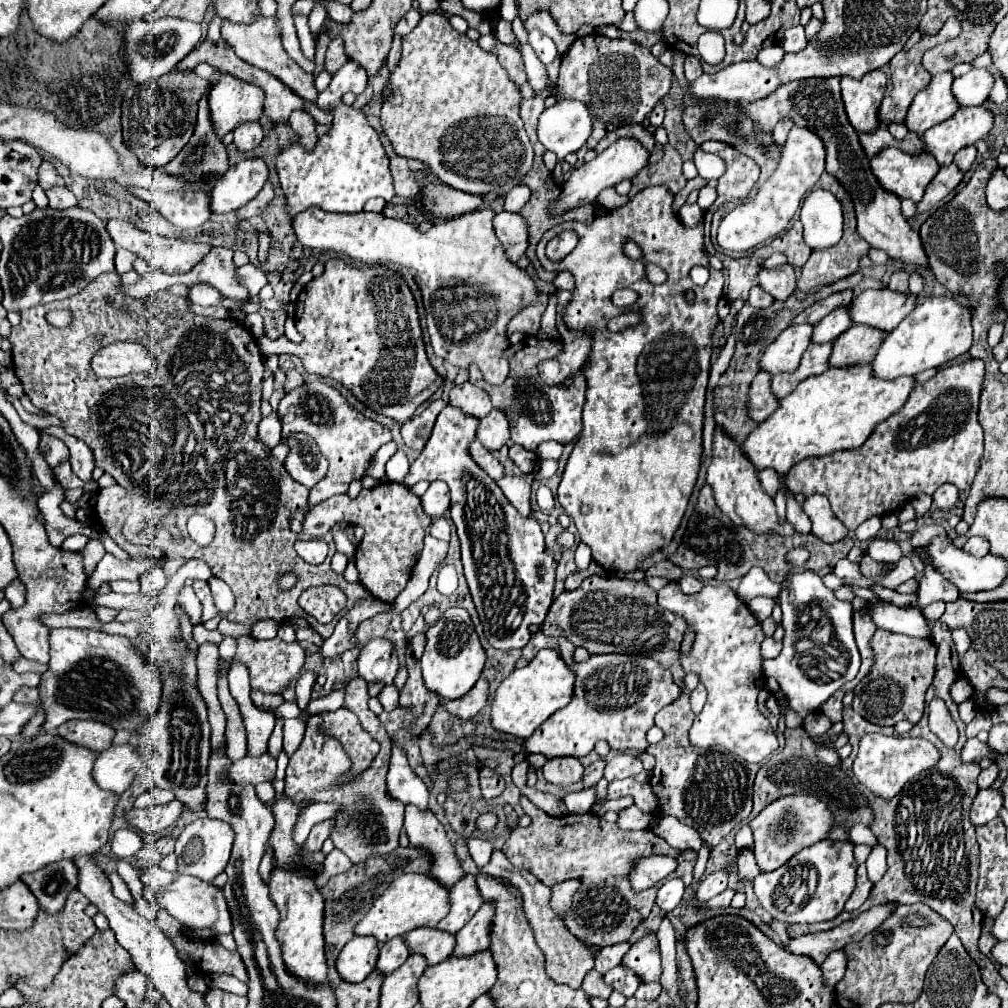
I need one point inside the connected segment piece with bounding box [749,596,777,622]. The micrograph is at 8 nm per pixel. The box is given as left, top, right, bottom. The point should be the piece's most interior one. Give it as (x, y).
(762, 606)

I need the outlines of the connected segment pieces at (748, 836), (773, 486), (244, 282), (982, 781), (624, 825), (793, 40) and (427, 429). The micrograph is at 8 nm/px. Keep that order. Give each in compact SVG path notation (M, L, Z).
M749 825L743 826L736 834L735 845L738 849L751 847L753 845L753 835Z
M759 470L757 474L759 474L761 486L765 488L765 492L775 496L777 494L777 472L775 470Z
M245 264L241 268L237 268L237 280L241 282L241 286L245 286L249 290L249 298L253 300L257 296L257 292L267 284L265 272L253 264Z
M991 764L987 770L981 770L981 774L979 774L979 778L977 778L977 784L979 784L979 788L983 790L983 788L989 788L995 778L997 778L997 766Z
M631 805L619 812L618 826L623 830L642 830L649 827L650 814L645 814L635 805Z
M795 26L795 28L785 30L781 46L783 46L785 52L799 52L799 50L803 50L807 46L807 38L805 38L803 26Z
M437 398L437 400L429 402L429 406L427 406L419 416L411 418L409 422L405 422L405 424L401 426L401 436L403 436L405 446L421 452L423 446L425 446L425 442L427 442L429 436L431 436L431 430L433 430L433 424L435 424L437 414L439 414L445 406L447 406L447 404L445 404L441 398Z

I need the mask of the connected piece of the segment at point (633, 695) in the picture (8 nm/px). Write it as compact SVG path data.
M599 654L591 656L587 662L575 666L577 672L577 682L575 682L575 696L573 700L557 710L549 720L545 720L527 740L527 752L539 752L545 754L547 758L555 756L585 756L589 754L597 740L607 740L613 750L637 750L645 752L649 748L649 742L645 738L647 730L655 726L653 718L655 714L675 702L681 696L681 688L673 682L673 676L669 670L661 668L655 660L651 658L635 658L635 656L625 656L625 654Z

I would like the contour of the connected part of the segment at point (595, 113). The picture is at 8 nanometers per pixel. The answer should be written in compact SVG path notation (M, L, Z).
M601 34L577 38L573 46L563 54L557 76L557 86L563 98L573 98L589 106L593 118L593 134L587 148L595 148L597 142L611 130L623 124L643 122L653 106L669 92L673 72L651 54L649 48L631 40L611 40Z

